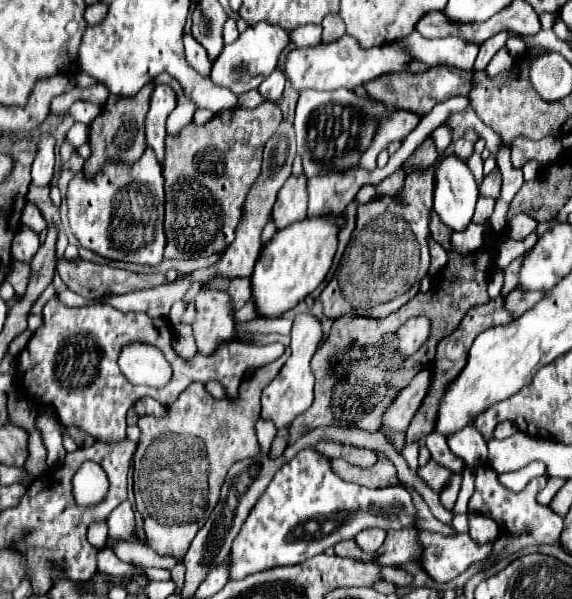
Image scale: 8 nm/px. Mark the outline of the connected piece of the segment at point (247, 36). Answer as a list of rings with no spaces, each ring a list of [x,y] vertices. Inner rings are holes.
[[[266,22],[250,26],[238,36],[238,40],[234,44],[224,46],[222,54],[212,64],[210,78],[216,86],[226,86],[238,94],[248,92],[248,90],[260,86],[260,82],[264,78],[268,78],[270,72],[274,72],[274,68],[278,64],[278,56],[288,44],[290,44],[288,32],[280,26],[272,26]]]

